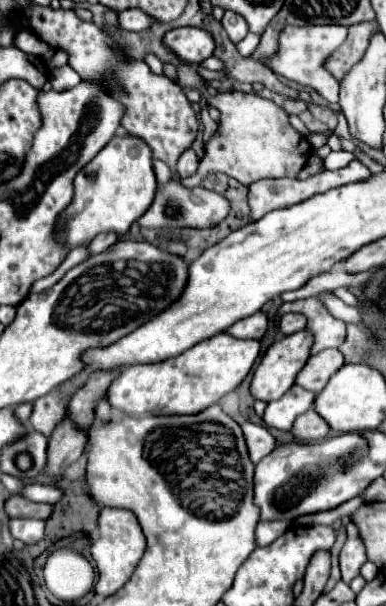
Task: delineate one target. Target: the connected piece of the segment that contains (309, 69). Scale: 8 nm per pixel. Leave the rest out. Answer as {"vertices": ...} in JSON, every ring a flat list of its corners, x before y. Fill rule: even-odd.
{"vertices":[[287,25,279,33,279,49,273,57,263,59,261,63,267,65,273,73,285,77,287,81,295,81,299,85,307,85,315,89,329,105,335,105,339,101,339,83,329,75,329,71,323,69,325,59,345,41,347,27,341,25,305,25,305,27,295,27]]}

